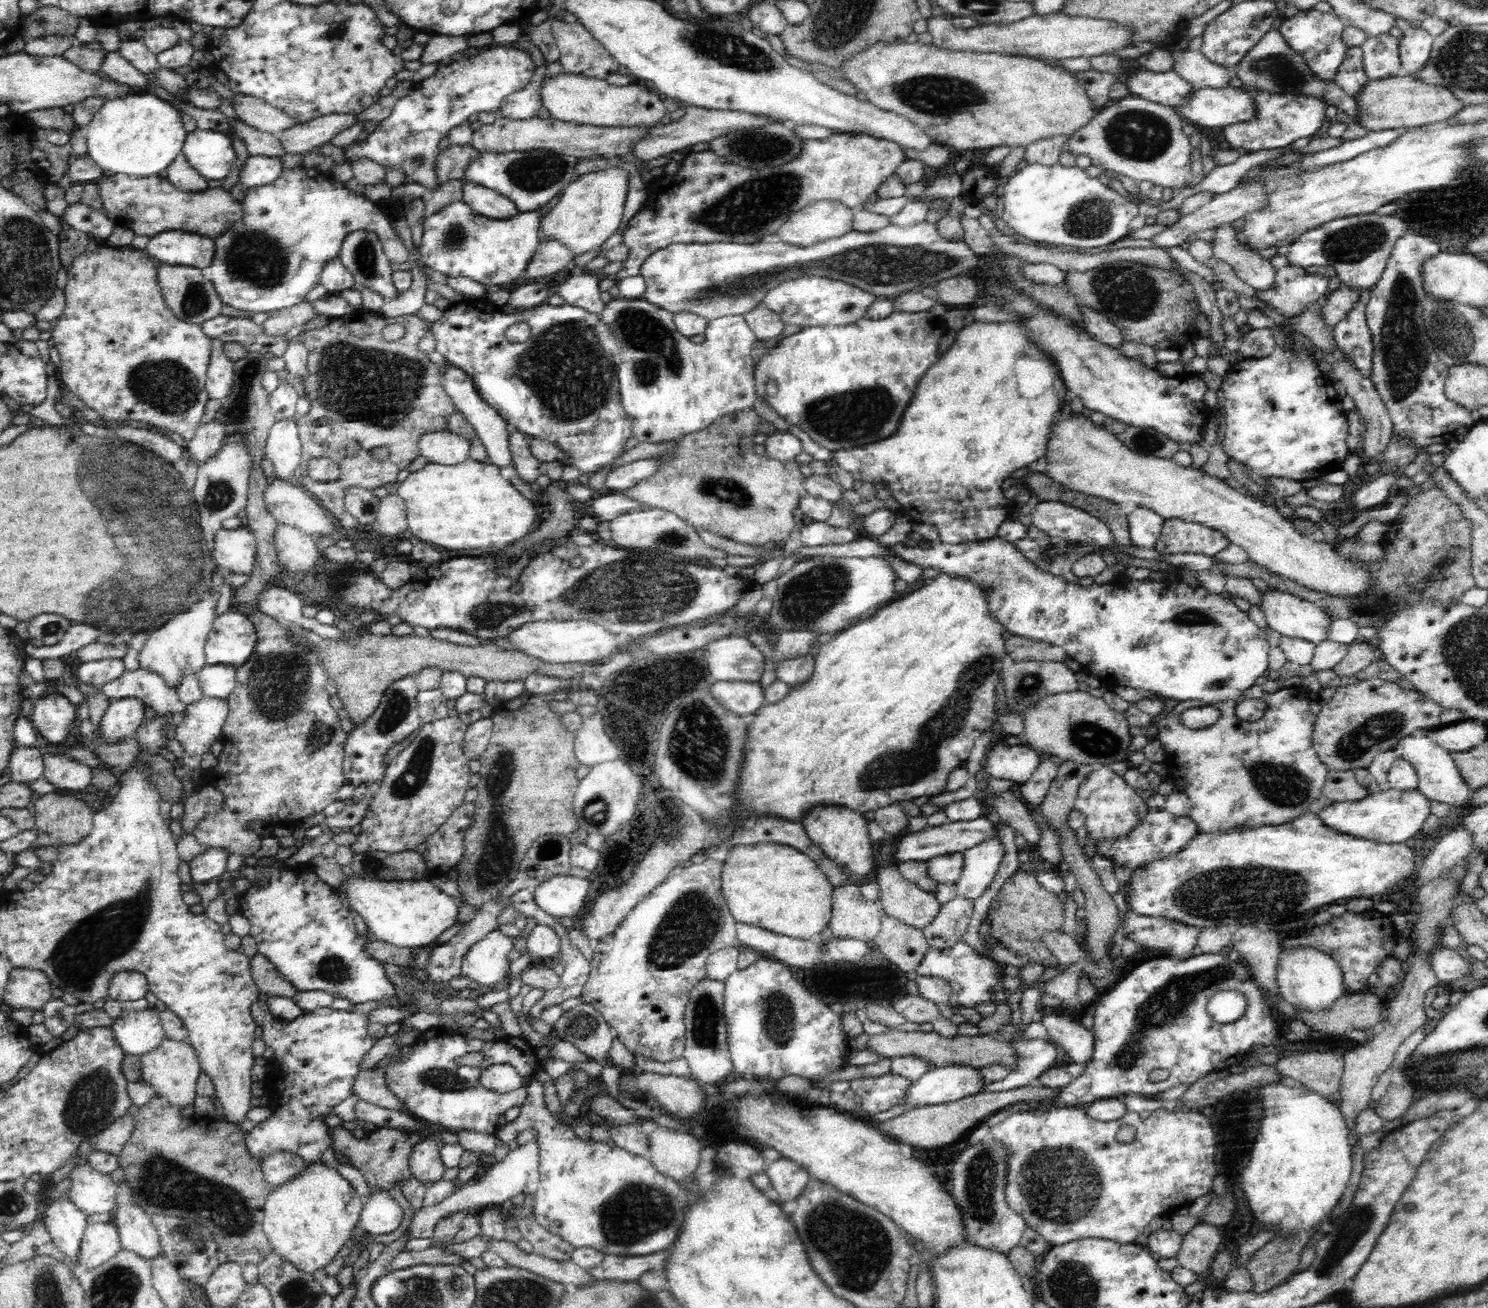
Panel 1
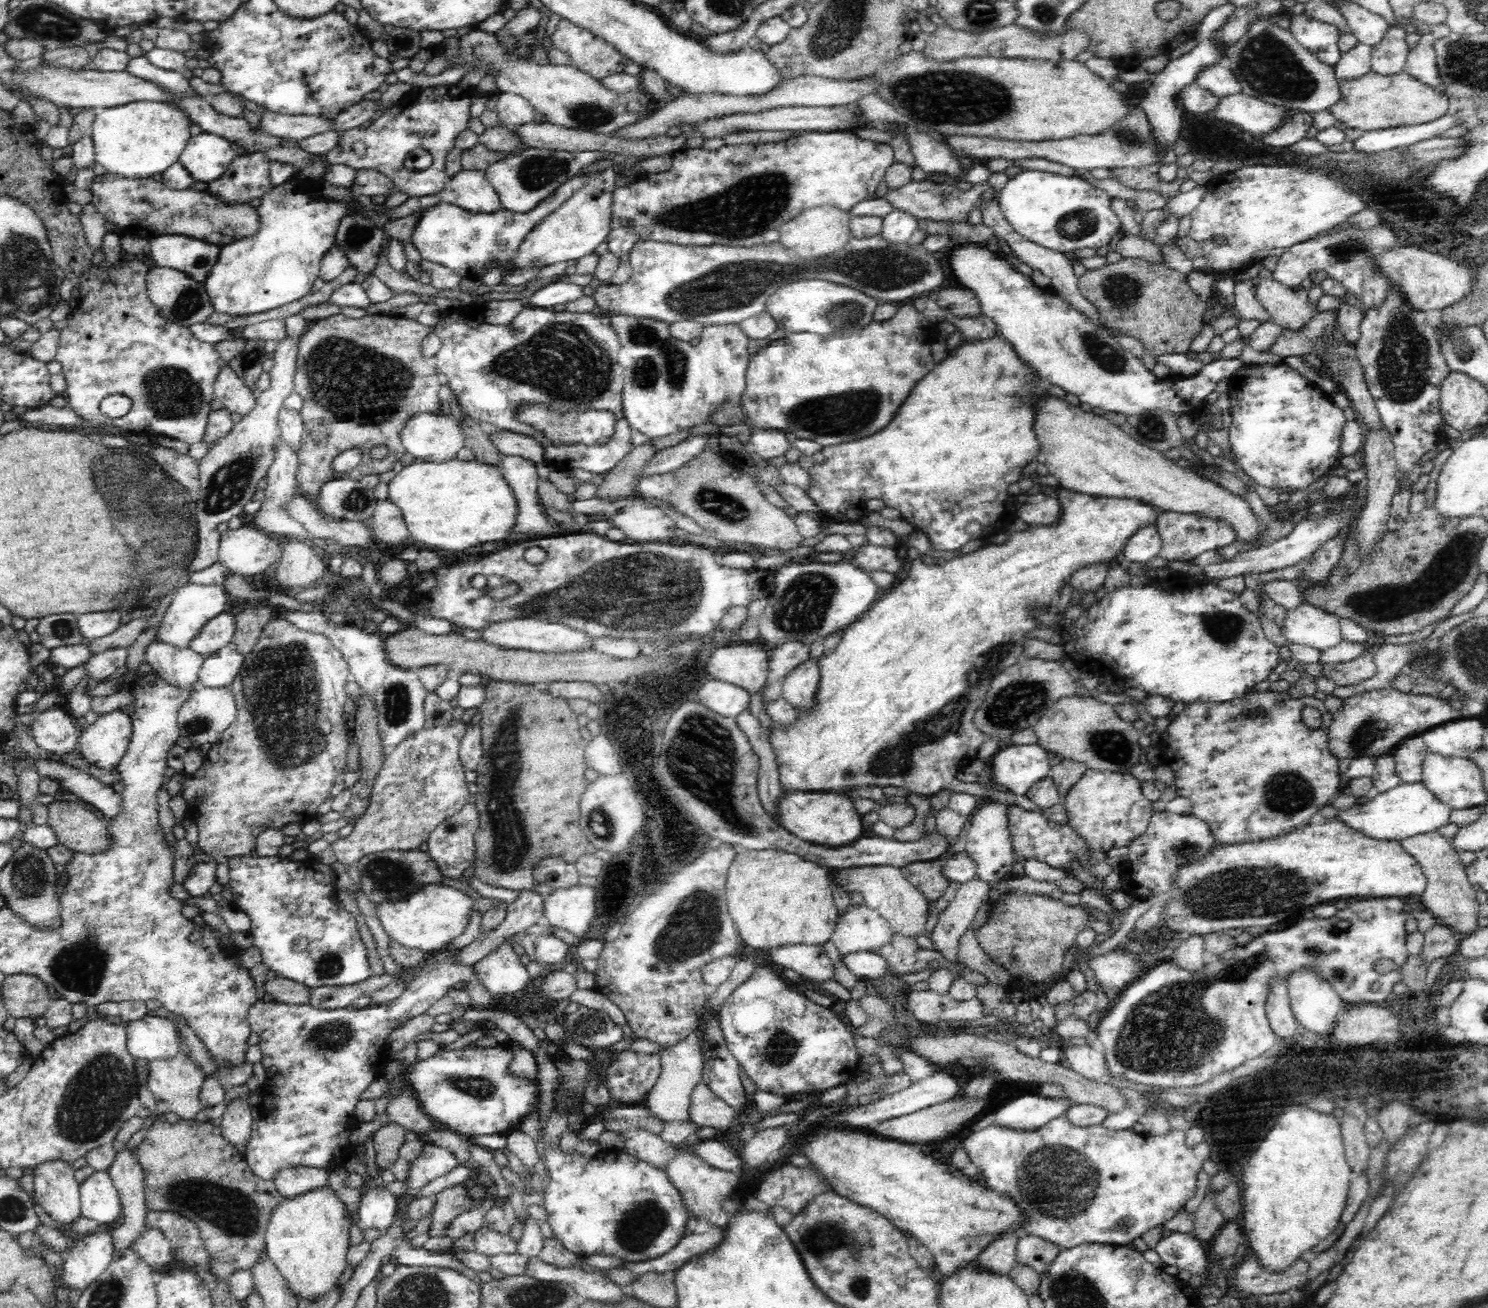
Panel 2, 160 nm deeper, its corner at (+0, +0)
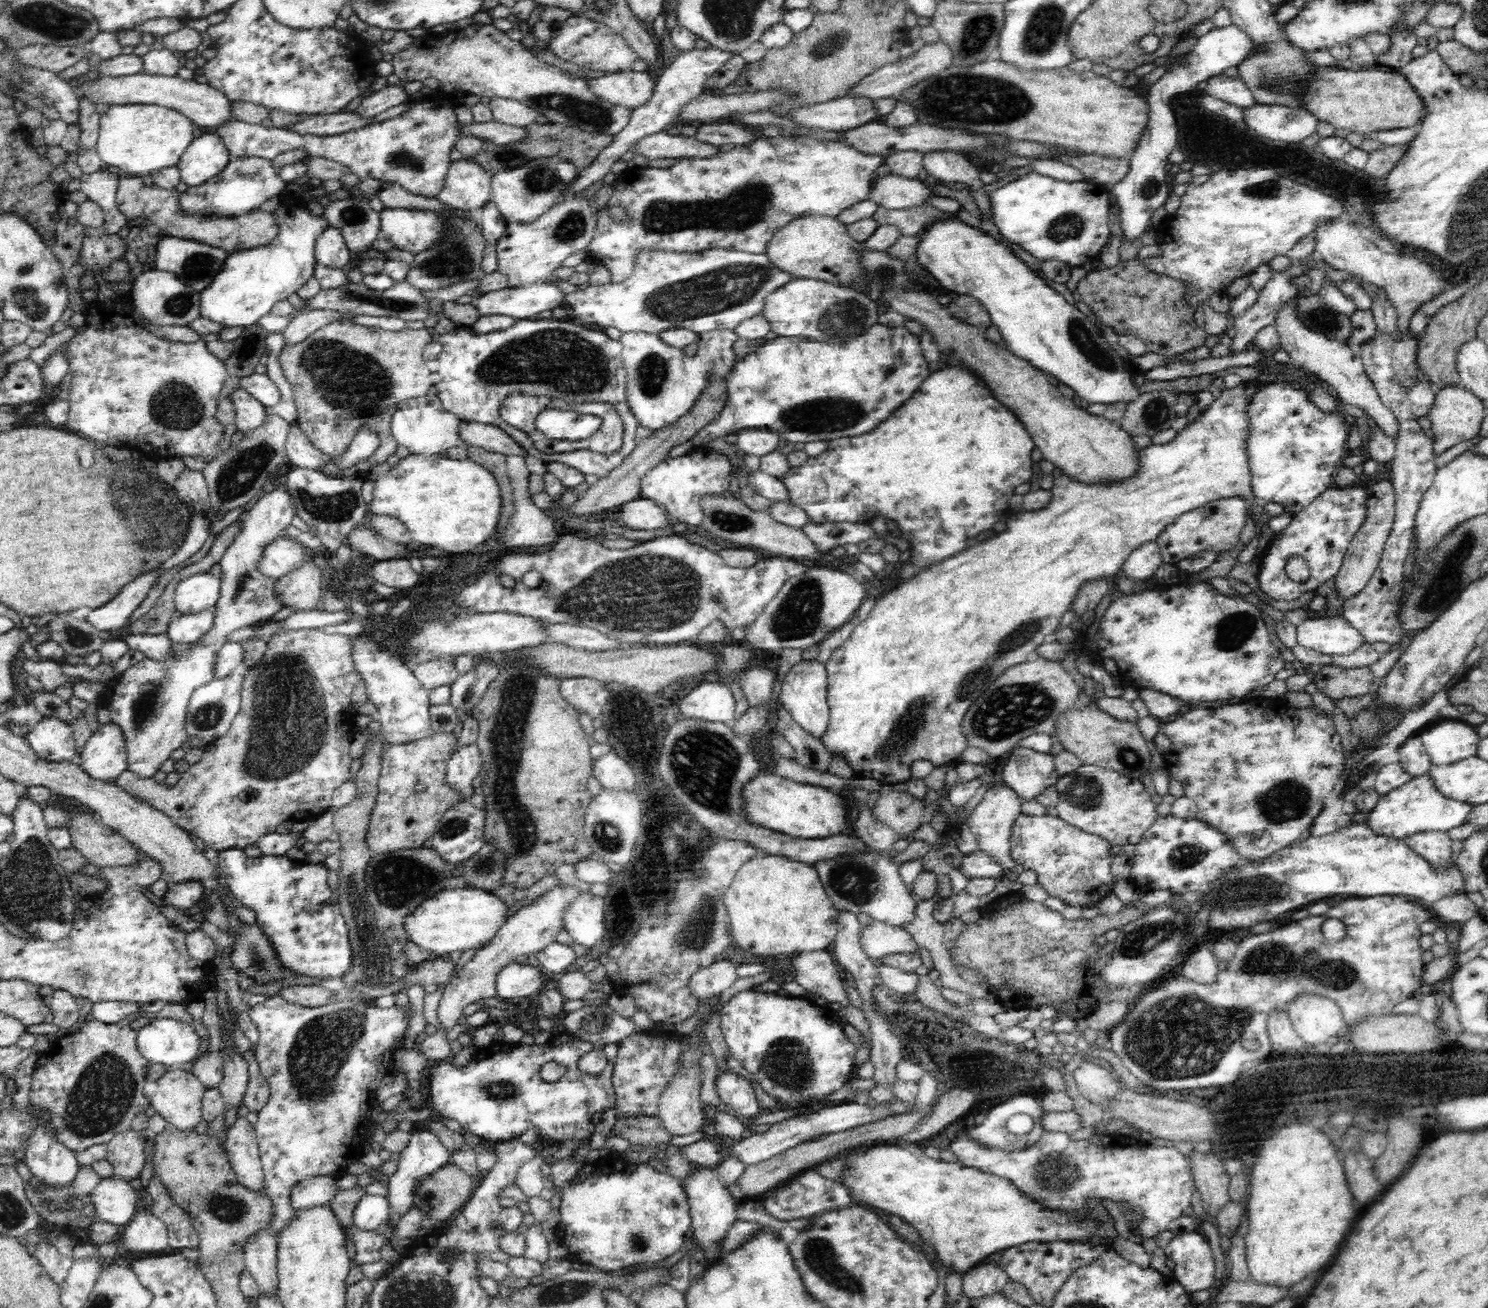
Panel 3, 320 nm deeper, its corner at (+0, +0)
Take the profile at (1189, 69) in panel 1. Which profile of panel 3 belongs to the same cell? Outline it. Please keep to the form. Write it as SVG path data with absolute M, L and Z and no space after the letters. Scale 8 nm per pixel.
M1212 76L1201 89L1208 95L1228 104L1234 104L1240 109L1257 103L1252 91L1245 86L1240 78Z

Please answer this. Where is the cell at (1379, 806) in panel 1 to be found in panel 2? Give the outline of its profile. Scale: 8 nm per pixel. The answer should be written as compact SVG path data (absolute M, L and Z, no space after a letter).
M1422 781L1400 783L1392 790L1373 793L1366 804L1355 804L1352 808L1340 812L1337 818L1350 828L1378 841L1403 841L1404 839L1435 831L1450 822L1450 814L1454 808L1444 805L1435 798Z

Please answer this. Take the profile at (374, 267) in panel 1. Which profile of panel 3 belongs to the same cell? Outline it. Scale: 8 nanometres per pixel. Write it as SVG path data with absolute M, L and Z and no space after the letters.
M358 197L334 200L324 208L330 224L342 231L352 256L372 248L380 230L379 213Z

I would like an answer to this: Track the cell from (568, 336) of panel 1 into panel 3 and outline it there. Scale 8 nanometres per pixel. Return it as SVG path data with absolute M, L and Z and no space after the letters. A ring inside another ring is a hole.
M538 317L515 321L507 330L488 332L488 334L473 334L470 326L457 326L454 331L438 336L438 342L443 346L438 362L440 381L434 383L437 398L440 399L440 409L455 414L458 420L479 422L500 427L508 436L511 436L526 452L544 462L554 461L566 467L578 469L582 474L596 474L604 478L614 468L618 468L627 456L632 454L636 441L636 428L639 422L630 412L627 401L627 372L623 365L622 343L610 339L606 333L598 328L588 328L568 318L562 320L543 320ZM512 393L526 393L564 400L569 405L577 403L606 402L610 403L623 420L624 438L620 450L612 454L600 454L590 450L578 449L561 453L545 453L538 450L525 432L510 426L502 420L498 409L506 397Z

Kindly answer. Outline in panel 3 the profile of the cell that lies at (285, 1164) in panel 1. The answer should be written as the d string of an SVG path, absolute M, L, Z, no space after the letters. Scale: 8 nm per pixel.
M310 1176L302 1182L298 1182L292 1188L292 1206L296 1209L312 1206L329 1206L330 1200L334 1198L336 1181L332 1176Z

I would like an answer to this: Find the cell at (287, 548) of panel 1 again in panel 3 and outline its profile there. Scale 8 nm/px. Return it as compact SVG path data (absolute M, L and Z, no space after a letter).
M309 558L303 560L294 571L275 582L278 601L296 611L316 610L321 597L323 573L322 568L316 567Z

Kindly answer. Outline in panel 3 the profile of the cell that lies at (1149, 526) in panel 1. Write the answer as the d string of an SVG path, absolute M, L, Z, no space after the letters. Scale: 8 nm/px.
M1144 542L1136 547L1126 558L1122 572L1124 576L1134 580L1146 581L1163 564L1160 547L1154 542Z

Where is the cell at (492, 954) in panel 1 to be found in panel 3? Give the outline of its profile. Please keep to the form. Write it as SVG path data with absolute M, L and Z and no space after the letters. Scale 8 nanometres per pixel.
M510 962L508 966L502 967L502 970L498 971L498 976L495 982L495 989L500 997L500 1000L512 1000L523 999L525 997L531 997L532 994L538 995L547 985L552 983L545 983L542 977L543 969L540 966L531 966L527 964L520 964Z

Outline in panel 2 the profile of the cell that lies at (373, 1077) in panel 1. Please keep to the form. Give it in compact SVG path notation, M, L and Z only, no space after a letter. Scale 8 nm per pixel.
M410 1090L404 1091L399 1097L392 1099L386 1107L390 1123L403 1126L410 1136L422 1136L434 1128L439 1128L434 1119L430 1118L418 1104L418 1099Z

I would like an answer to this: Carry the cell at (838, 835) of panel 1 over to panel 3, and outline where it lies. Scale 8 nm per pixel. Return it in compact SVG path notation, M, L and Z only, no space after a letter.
M760 771L744 788L746 818L756 826L764 826L796 838L826 838L844 832L849 821L847 804L830 789Z

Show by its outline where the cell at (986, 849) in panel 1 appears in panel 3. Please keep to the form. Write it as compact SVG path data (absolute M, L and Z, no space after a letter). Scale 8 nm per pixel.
M994 784L994 786L987 787L984 798L980 800L980 804L976 806L968 820L970 831L979 841L979 848L984 851L984 854L1000 864L1006 873L1014 870L1017 864L1010 854L1010 837L1014 821L1021 813L1022 804L1019 796L1010 787Z

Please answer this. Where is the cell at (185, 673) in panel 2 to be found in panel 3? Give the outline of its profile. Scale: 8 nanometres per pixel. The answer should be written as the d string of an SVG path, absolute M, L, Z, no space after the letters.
M128 633L123 641L126 642L130 651L139 650L144 658L150 658L157 662L166 662L175 654L170 647L172 643L167 633L147 635Z

